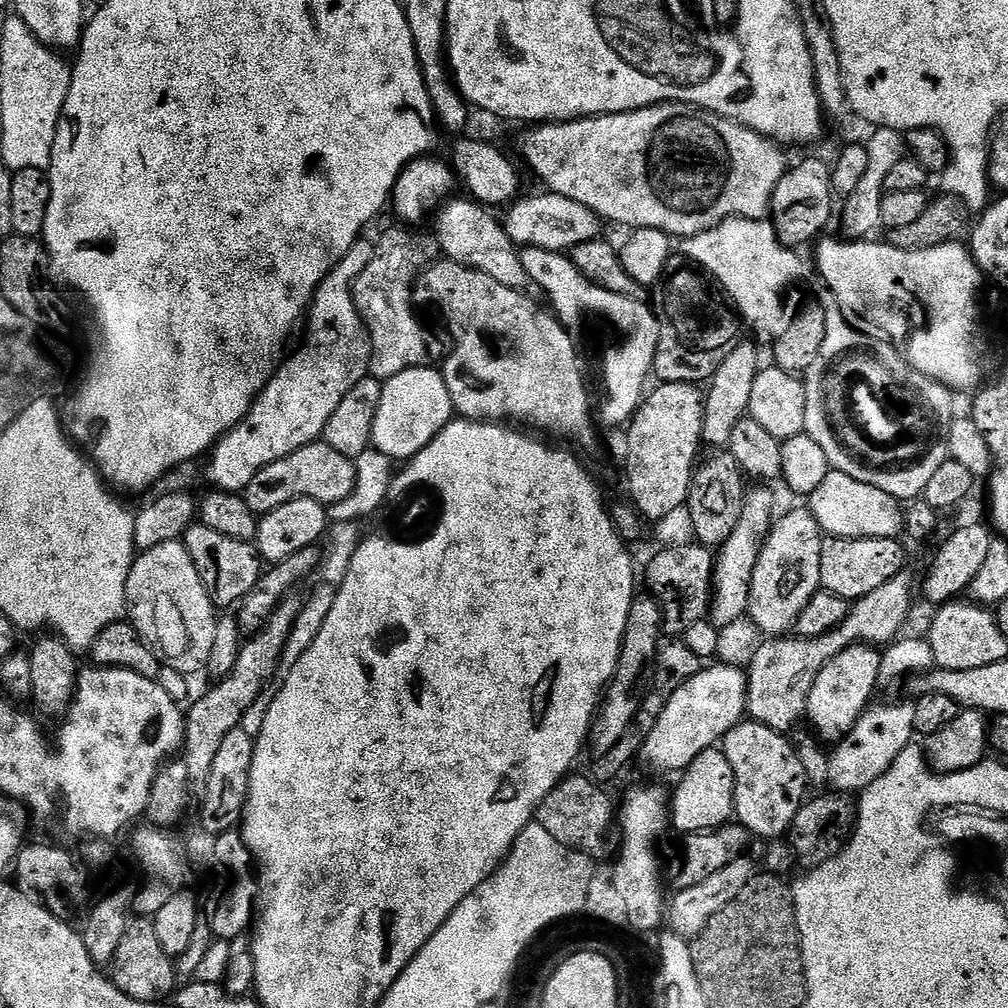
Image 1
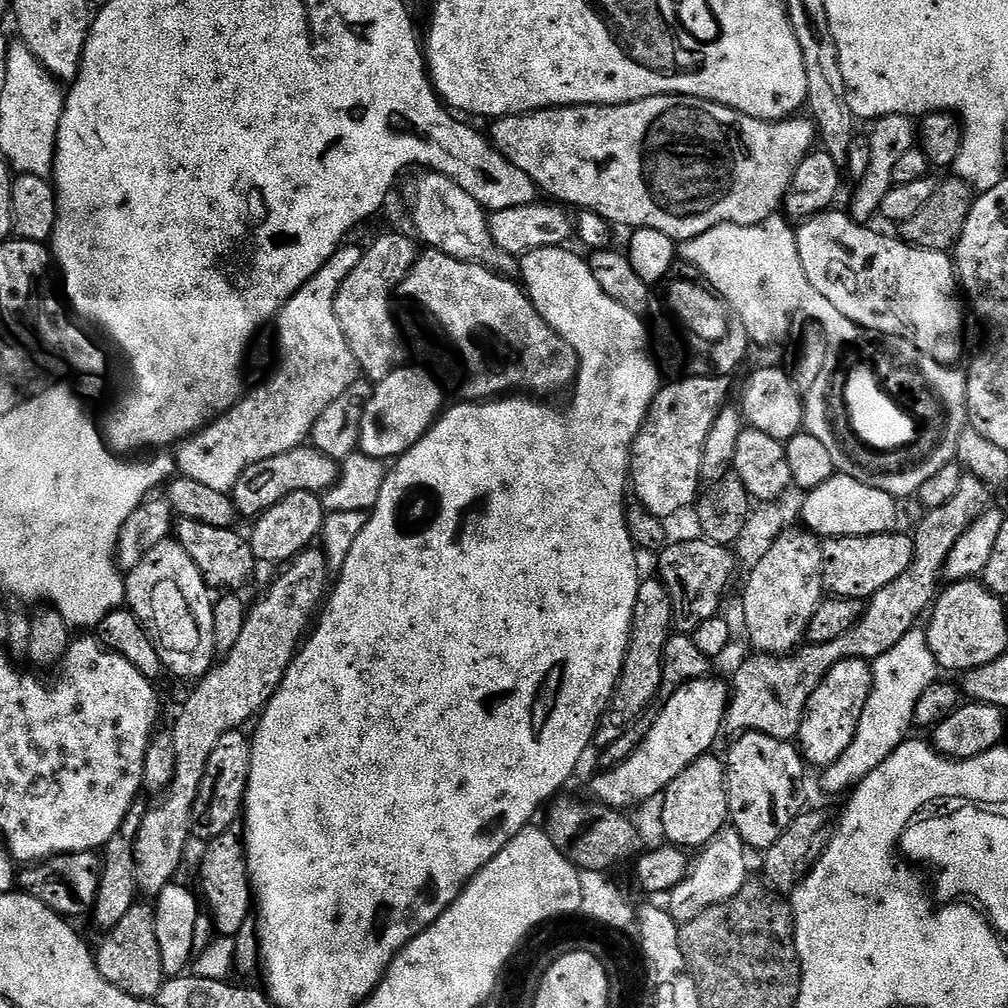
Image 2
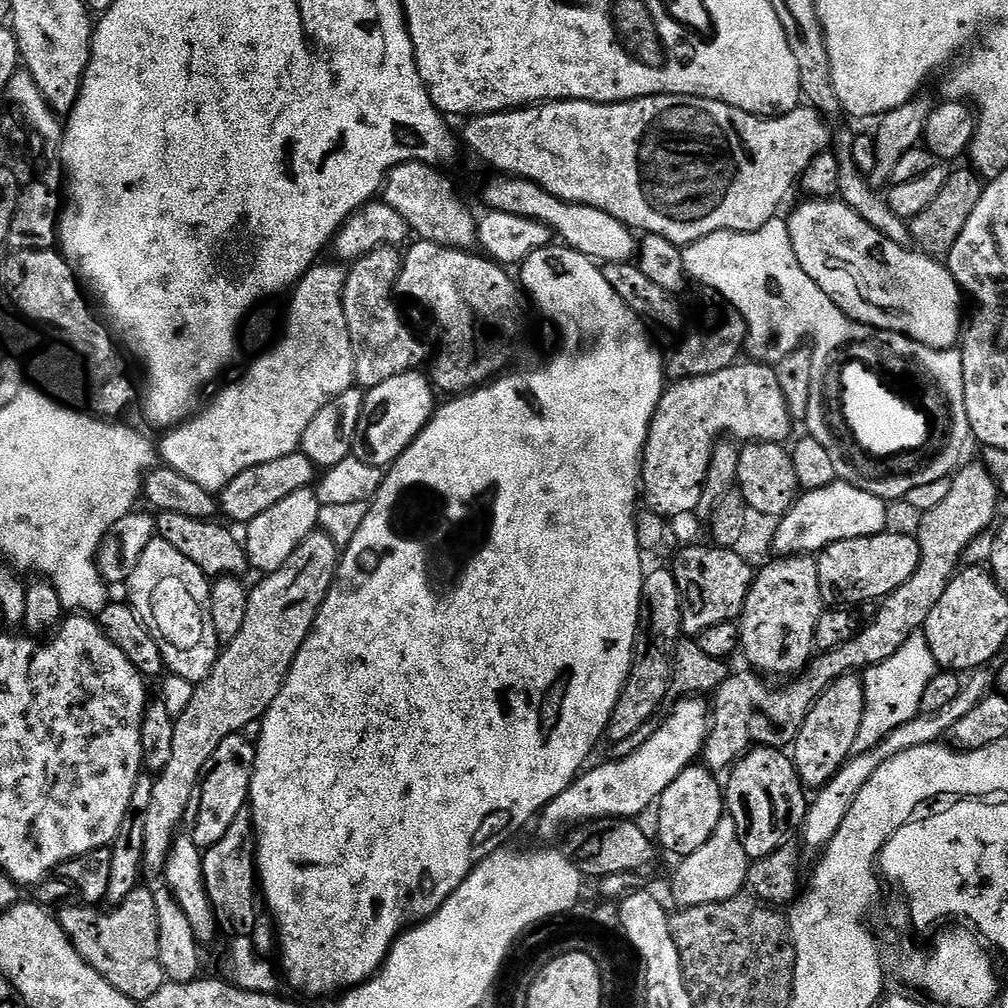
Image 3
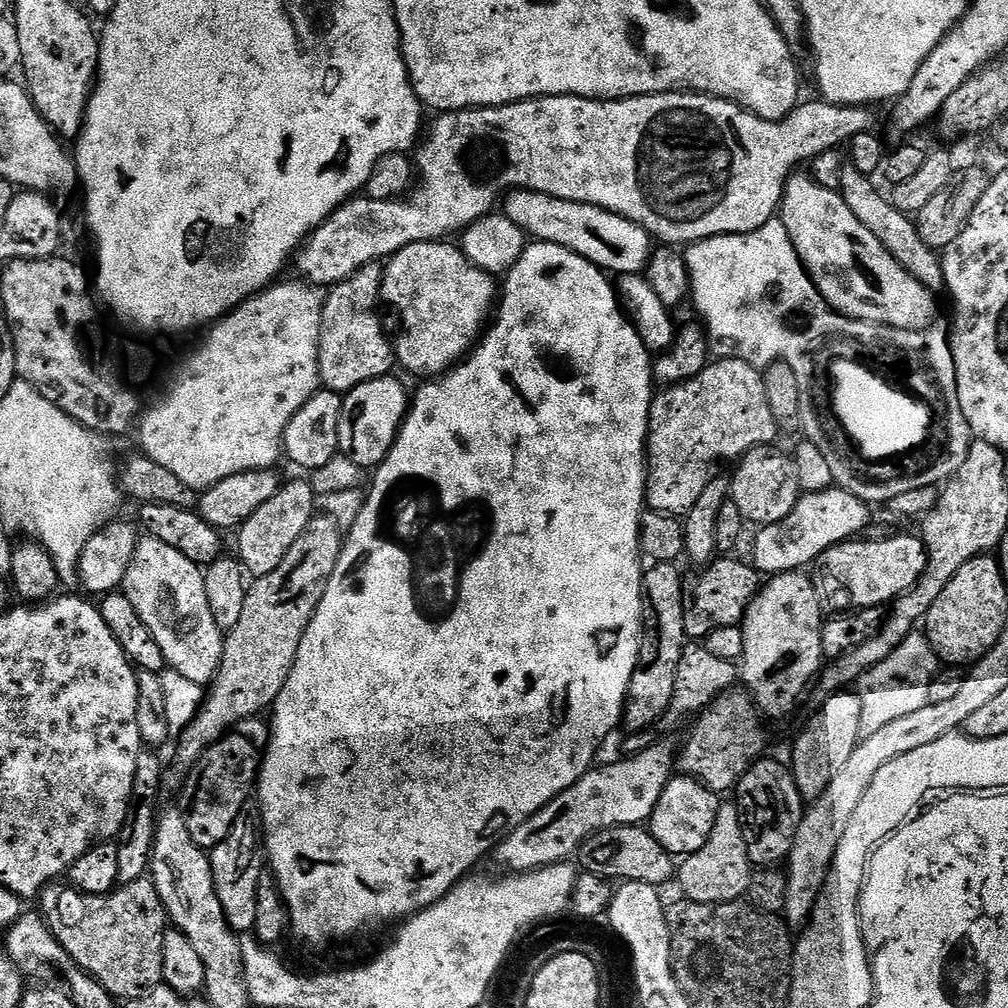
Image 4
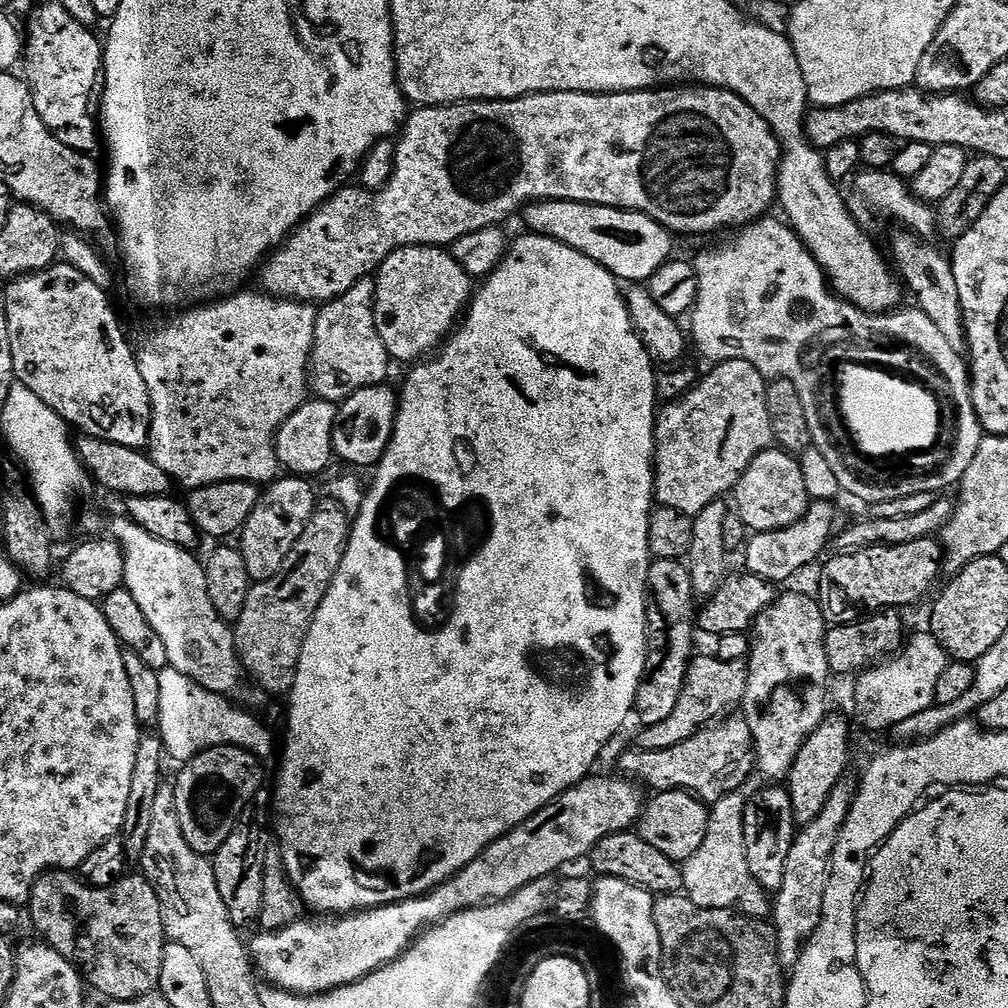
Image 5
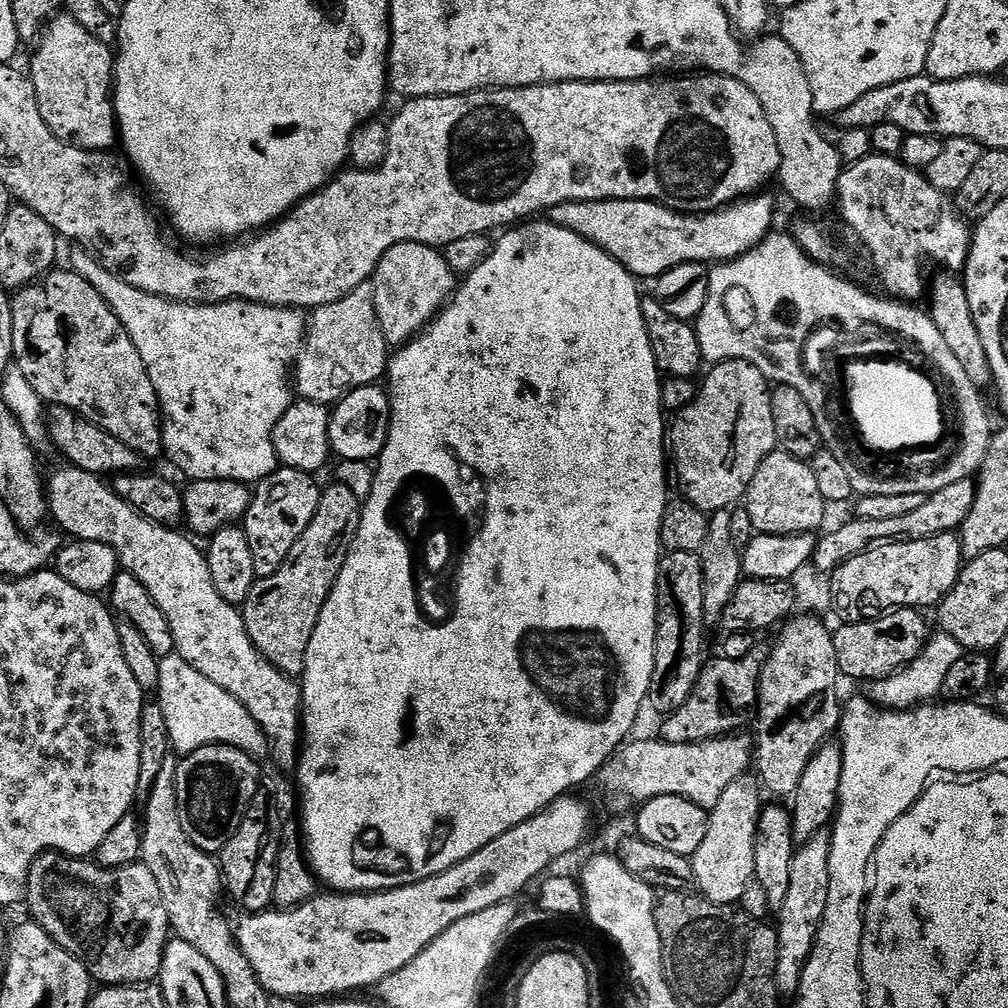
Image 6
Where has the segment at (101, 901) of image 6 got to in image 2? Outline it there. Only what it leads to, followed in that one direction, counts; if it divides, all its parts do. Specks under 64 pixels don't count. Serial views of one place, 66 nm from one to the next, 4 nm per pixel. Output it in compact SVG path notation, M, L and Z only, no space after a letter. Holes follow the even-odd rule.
M138 902L130 914L118 922L118 926L107 929L103 936L104 941L94 948L96 965L101 974L111 984L118 986L118 990L137 996L140 1000L159 997L166 973L162 966L162 954L158 950L155 907L151 903Z

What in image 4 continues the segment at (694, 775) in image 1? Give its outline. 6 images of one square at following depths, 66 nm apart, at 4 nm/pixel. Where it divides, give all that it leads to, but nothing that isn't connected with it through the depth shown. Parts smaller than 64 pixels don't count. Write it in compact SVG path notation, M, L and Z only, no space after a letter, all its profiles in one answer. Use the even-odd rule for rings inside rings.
M683 774L673 775L658 798L658 806L652 811L652 837L674 858L692 856L706 846L706 838L710 838L710 830L714 830L714 818L718 818L721 803L721 797L700 781Z

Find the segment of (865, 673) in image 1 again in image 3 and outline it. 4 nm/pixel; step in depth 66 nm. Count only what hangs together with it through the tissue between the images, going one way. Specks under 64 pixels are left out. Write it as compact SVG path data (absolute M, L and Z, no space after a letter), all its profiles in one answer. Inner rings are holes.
M853 674L838 678L824 691L822 698L814 704L790 755L796 762L796 773L800 775L805 789L819 790L831 782L834 774L853 755L852 747L858 738L858 726L862 726L864 713L864 681Z

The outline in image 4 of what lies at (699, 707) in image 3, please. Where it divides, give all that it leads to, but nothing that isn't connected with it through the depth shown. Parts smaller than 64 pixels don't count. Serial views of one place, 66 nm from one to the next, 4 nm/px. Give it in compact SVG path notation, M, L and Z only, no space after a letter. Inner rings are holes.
M657 742L636 756L600 767L593 767L574 786L554 797L538 814L522 822L522 826L496 845L494 857L504 870L515 874L558 864L575 857L581 844L596 832L651 821L654 806L658 806L662 790L674 775L674 752L672 756L670 745Z

